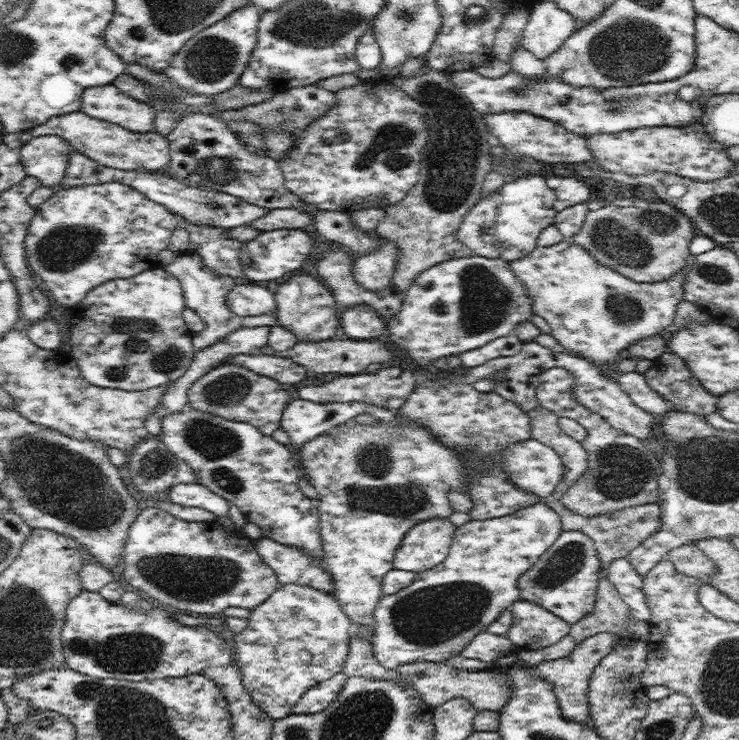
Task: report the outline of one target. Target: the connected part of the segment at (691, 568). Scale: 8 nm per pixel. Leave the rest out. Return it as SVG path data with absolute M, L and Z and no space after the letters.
M695 542L670 551L666 558L674 564L678 572L699 578L702 583L715 575L714 562L698 549Z

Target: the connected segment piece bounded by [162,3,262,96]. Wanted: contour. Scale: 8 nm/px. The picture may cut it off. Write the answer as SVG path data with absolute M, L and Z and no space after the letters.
M251 3L232 12L182 45L164 76L176 84L199 95L217 95L234 87L242 72L248 67L254 48L257 46L257 31L262 14Z

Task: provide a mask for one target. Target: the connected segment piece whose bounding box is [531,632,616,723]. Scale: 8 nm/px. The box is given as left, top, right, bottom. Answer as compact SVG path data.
M598 633L593 637L585 638L568 656L556 660L543 660L538 666L531 667L533 677L551 682L555 695L558 697L563 715L566 720L584 722L591 716L589 701L589 682L594 668L600 661L615 648L615 636L612 633Z

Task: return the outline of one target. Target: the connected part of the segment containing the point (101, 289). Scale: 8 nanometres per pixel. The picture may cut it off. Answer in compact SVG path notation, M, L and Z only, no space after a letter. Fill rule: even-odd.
M154 266L130 278L107 281L75 304L69 316L70 356L75 360L81 375L94 386L118 388L123 391L141 391L172 383L190 366L195 350L193 331L187 328L183 317L186 307L179 281L163 266Z

